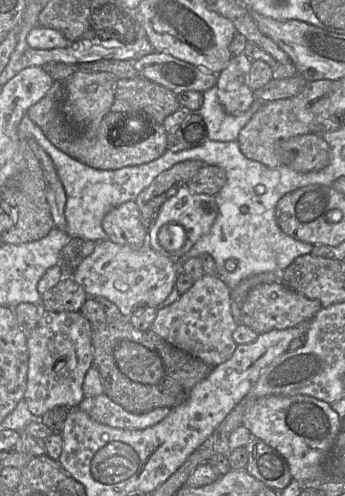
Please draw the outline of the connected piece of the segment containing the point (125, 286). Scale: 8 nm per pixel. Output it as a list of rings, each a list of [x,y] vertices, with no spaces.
[[[149,237],[148,246],[141,249],[117,244],[109,238],[97,242],[94,252],[85,257],[73,271],[73,278],[84,288],[89,297],[103,296],[107,298],[117,305],[124,317],[129,318],[145,308],[159,306],[176,287],[179,262],[153,250],[149,245]]]

